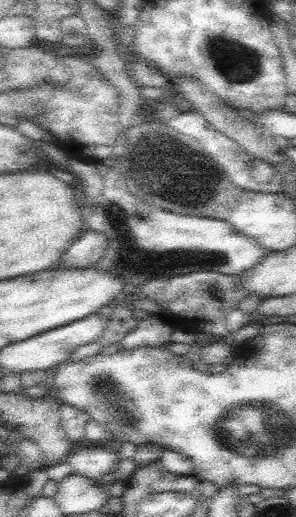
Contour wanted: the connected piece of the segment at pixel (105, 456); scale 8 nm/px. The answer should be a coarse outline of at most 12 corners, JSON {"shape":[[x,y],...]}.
{"shape":[[82,443],[68,462],[92,480],[120,466],[118,452]]}

